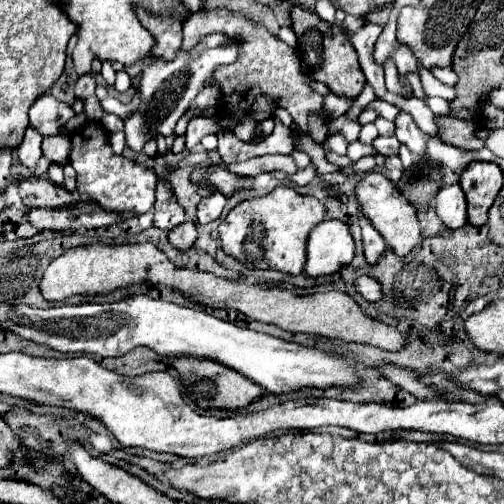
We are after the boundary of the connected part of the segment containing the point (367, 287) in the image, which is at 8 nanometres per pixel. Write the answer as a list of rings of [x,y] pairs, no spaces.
[[[358,277],[358,279],[354,281],[354,287],[356,287],[356,291],[358,291],[366,301],[378,301],[378,299],[382,297],[382,291],[380,291],[380,287],[374,283],[372,277]]]

